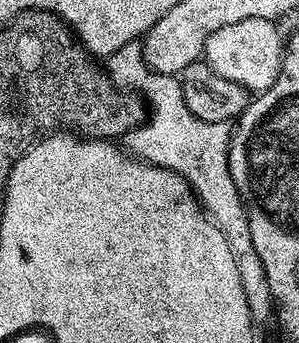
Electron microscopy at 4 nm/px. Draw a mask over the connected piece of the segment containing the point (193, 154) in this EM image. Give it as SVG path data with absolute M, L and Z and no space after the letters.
M141 41L124 44L124 48L109 54L105 59L104 69L115 86L132 88L133 93L141 96L148 107L146 121L124 135L125 149L143 162L176 172L194 189L198 201L202 203L202 209L221 228L232 248L244 286L244 300L248 300L248 312L252 320L256 324L262 324L269 318L271 321L276 310L276 299L272 296L272 288L268 288L264 264L260 264L260 256L256 256L256 248L252 246L246 206L242 203L230 166L231 123L209 122L197 118L184 100L181 81L173 74L157 74L148 68L143 59Z

